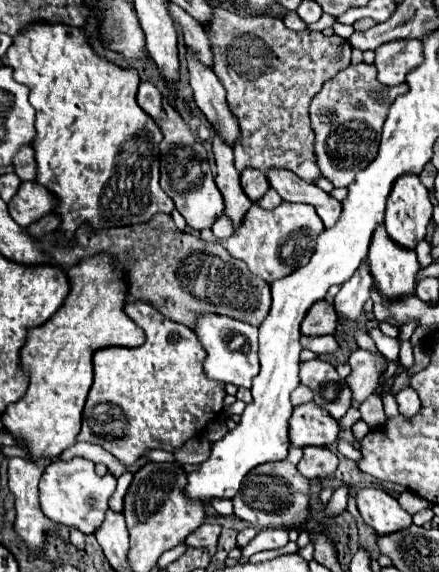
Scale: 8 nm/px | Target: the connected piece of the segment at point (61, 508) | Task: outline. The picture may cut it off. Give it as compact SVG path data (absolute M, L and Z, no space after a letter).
M73 458L67 462L55 460L45 468L41 476L41 484L39 484L41 510L51 520L57 520L65 526L75 526L83 534L93 534L103 524L105 512L109 508L107 502L115 492L115 486L117 486L117 478L111 472L99 476L95 472L95 462L91 460L85 458Z

